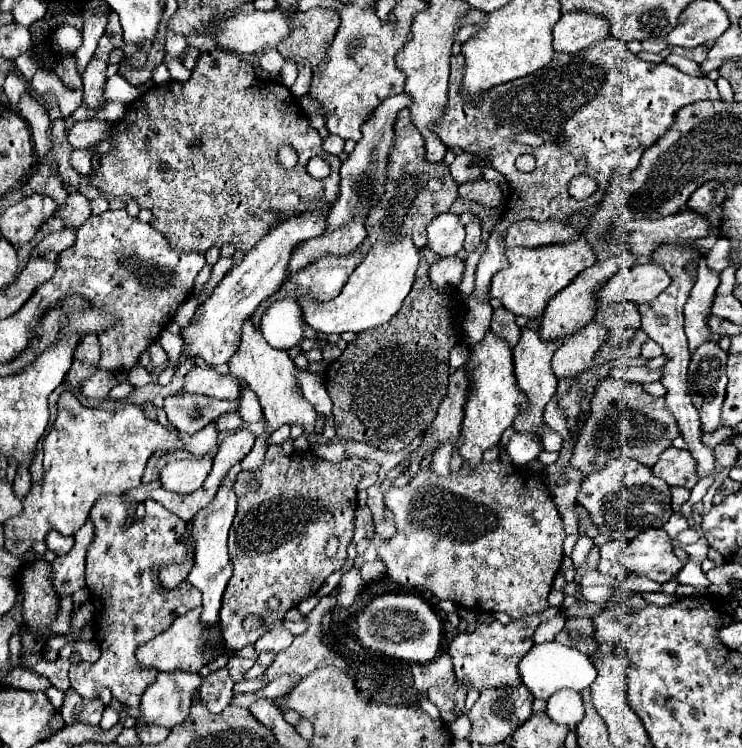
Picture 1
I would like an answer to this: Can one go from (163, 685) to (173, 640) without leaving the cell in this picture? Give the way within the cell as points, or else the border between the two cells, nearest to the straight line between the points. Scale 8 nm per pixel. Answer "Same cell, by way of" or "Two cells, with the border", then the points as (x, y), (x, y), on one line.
Two cells, with the border (158, 671), (175, 672), (176, 670), (182, 669), (186, 672), (198, 673)

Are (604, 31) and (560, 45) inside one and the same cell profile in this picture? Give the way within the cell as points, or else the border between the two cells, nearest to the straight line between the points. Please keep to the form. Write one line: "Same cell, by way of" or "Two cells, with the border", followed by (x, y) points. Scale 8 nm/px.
Same cell, by way of (582, 31)

